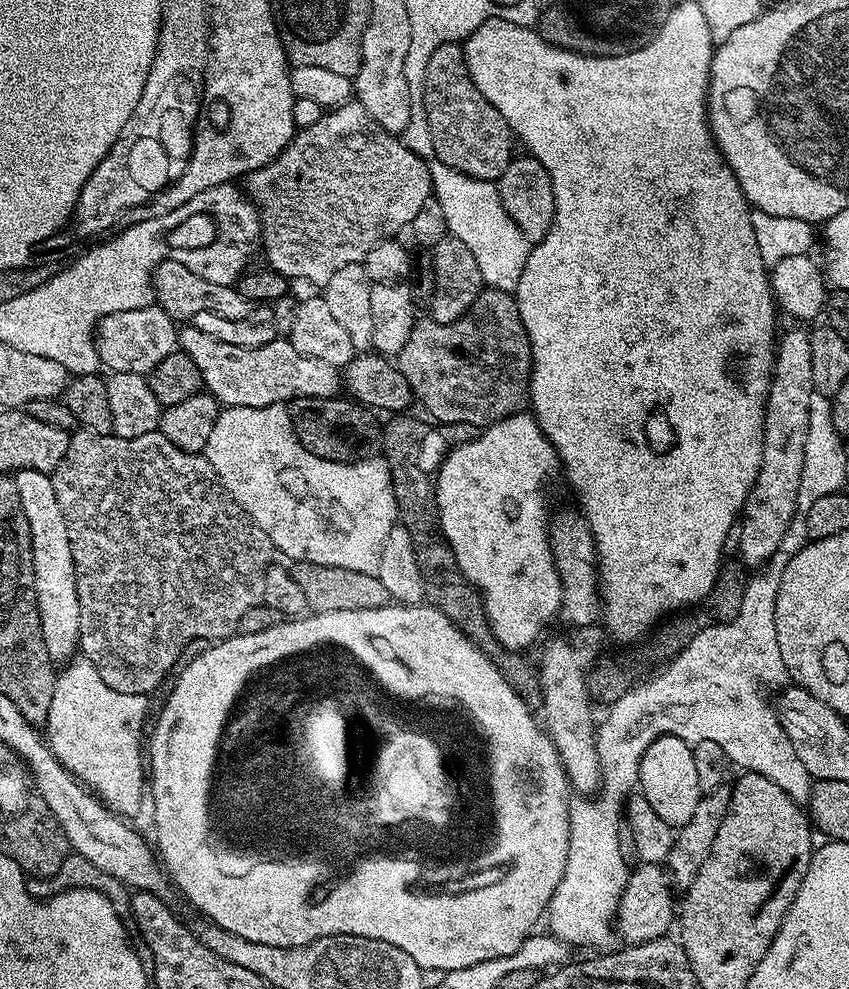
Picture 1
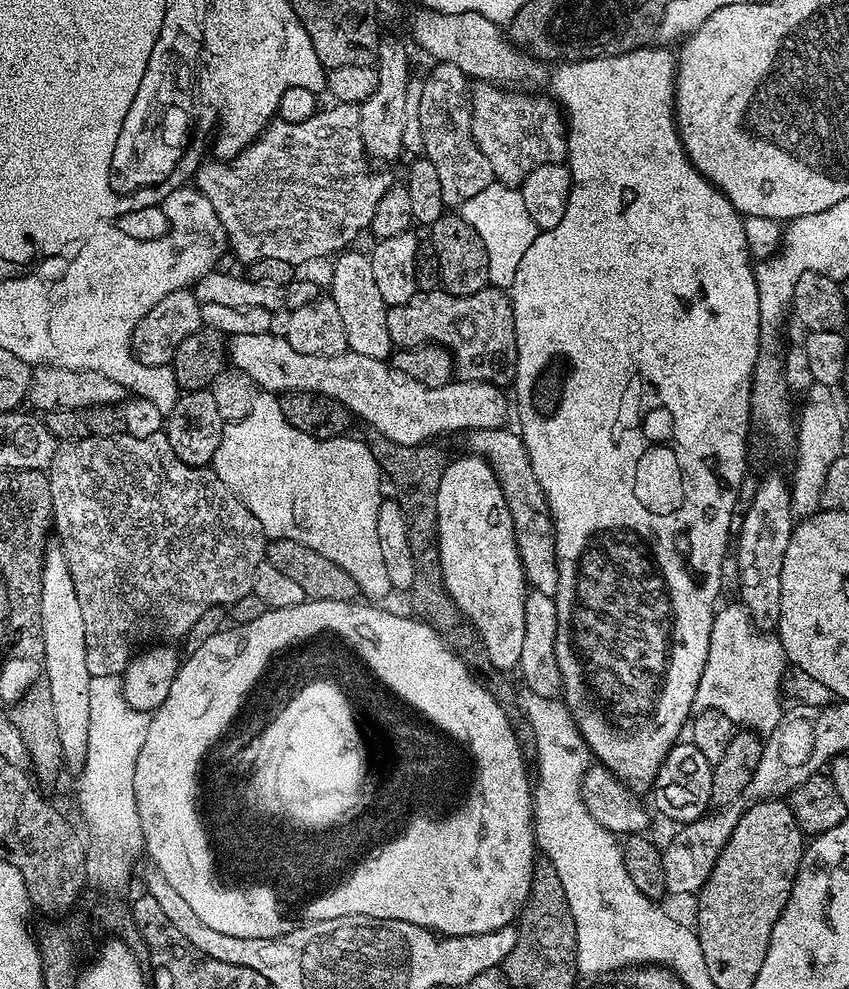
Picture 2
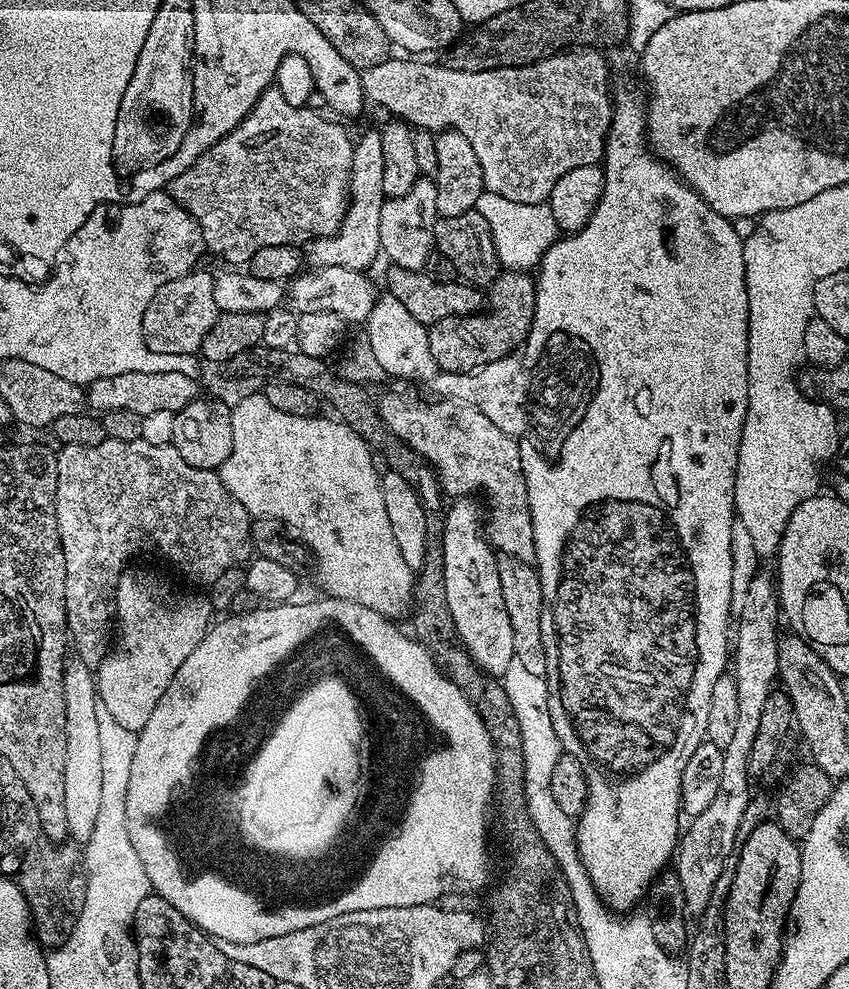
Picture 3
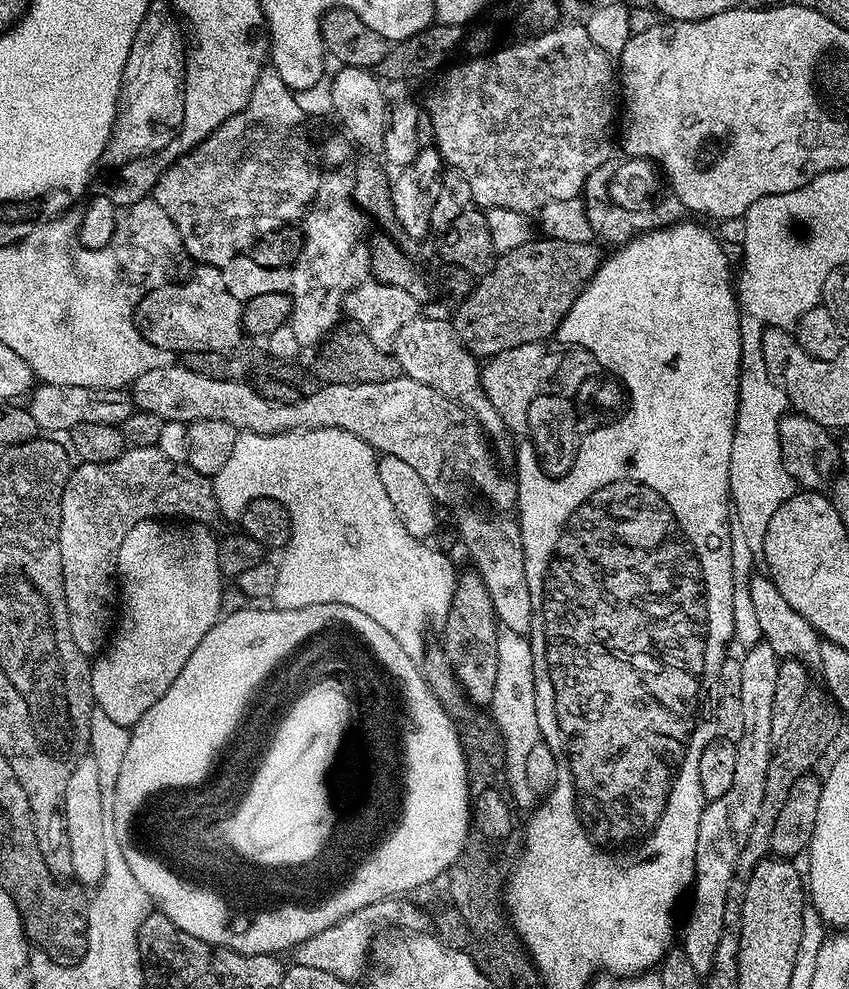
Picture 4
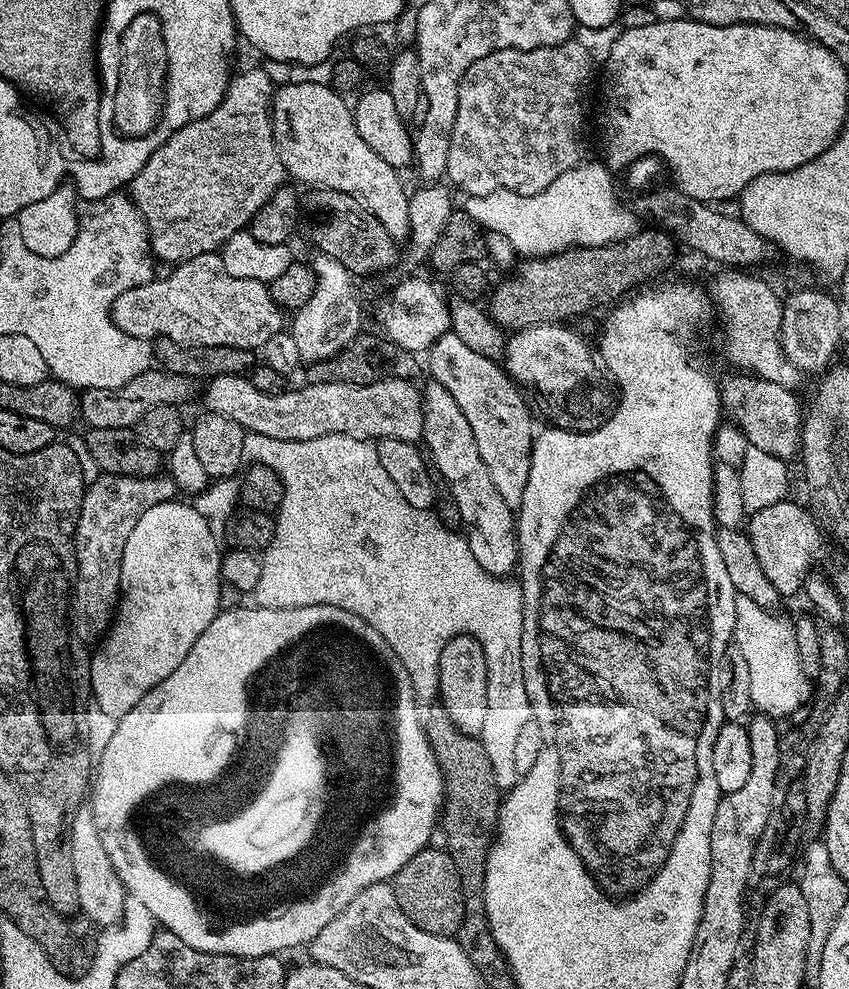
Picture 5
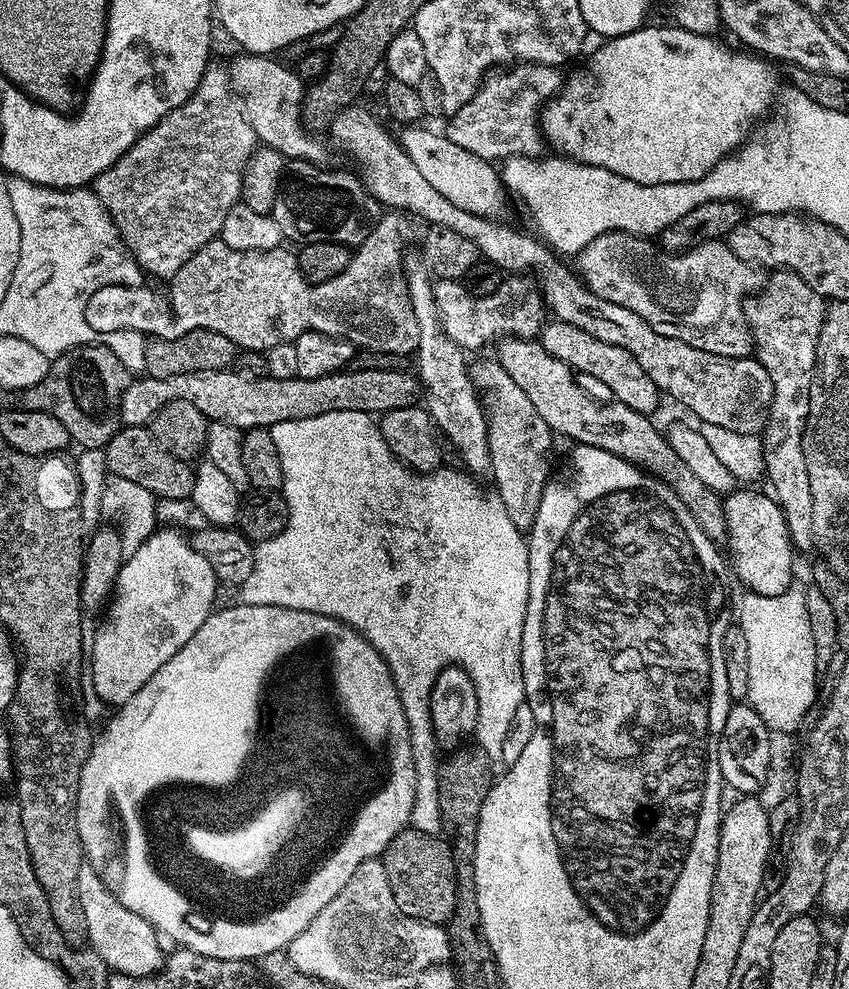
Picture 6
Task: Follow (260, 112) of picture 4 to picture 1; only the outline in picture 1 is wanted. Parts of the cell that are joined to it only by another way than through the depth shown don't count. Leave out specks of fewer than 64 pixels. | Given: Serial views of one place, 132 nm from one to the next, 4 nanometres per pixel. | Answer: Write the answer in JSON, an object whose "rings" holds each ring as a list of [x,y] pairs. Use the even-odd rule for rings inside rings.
{"rings":[[[349,102],[325,111],[320,120],[314,122],[314,126],[299,129],[293,135],[291,142],[269,164],[248,173],[242,188],[248,199],[256,205],[256,211],[260,214],[262,256],[264,252],[265,258],[268,259],[265,261],[275,272],[287,276],[289,281],[309,280],[316,286],[323,286],[327,280],[334,278],[334,274],[338,274],[342,266],[363,265],[367,255],[374,250],[377,243],[395,237],[400,234],[396,232],[402,231],[403,228],[405,231],[414,222],[414,216],[418,214],[423,204],[433,199],[428,161],[418,158],[418,154],[414,154],[414,150],[407,148],[399,135],[387,132],[382,126],[378,126],[378,122],[374,122],[374,118],[370,118],[370,114],[366,114],[366,110],[358,102]]]}

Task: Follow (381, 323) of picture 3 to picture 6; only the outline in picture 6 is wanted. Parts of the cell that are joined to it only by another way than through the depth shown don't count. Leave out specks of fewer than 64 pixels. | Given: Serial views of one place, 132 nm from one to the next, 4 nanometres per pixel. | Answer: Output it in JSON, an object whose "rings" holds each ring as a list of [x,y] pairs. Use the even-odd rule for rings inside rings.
{"rings":[[[496,359],[472,360],[468,365],[468,377],[472,380],[473,386],[482,393],[484,415],[488,417],[488,445],[492,463],[490,476],[491,479],[496,479],[494,490],[502,498],[502,506],[506,506],[506,515],[510,522],[514,522],[514,526],[520,532],[527,533],[534,522],[542,490],[548,484],[550,473],[553,471],[552,456],[548,451],[552,448],[554,433],[546,426],[546,422],[542,422],[538,410],[534,410],[534,402],[530,402],[530,398],[526,398],[526,394],[518,390],[518,382],[514,382],[514,378],[510,378],[510,374],[502,370]]]}

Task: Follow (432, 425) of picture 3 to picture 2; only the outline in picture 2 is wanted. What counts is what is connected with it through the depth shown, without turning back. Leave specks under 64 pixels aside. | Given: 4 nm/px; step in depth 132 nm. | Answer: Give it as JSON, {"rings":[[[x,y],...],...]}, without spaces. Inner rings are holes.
{"rings":[[[477,428],[467,433],[468,440],[472,443],[471,451],[492,467],[498,482],[502,486],[502,494],[506,494],[506,506],[510,506],[510,518],[514,518],[514,534],[518,542],[518,554],[524,567],[524,578],[529,589],[541,592],[547,596],[555,597],[558,590],[558,562],[556,561],[556,531],[552,525],[552,515],[546,502],[546,494],[534,474],[534,466],[530,466],[530,454],[526,450],[524,440],[519,431],[503,428]]]}

